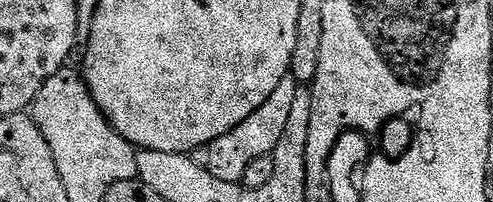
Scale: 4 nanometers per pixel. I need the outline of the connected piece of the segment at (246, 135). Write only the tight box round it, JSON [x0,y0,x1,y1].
[207,75,298,182]

